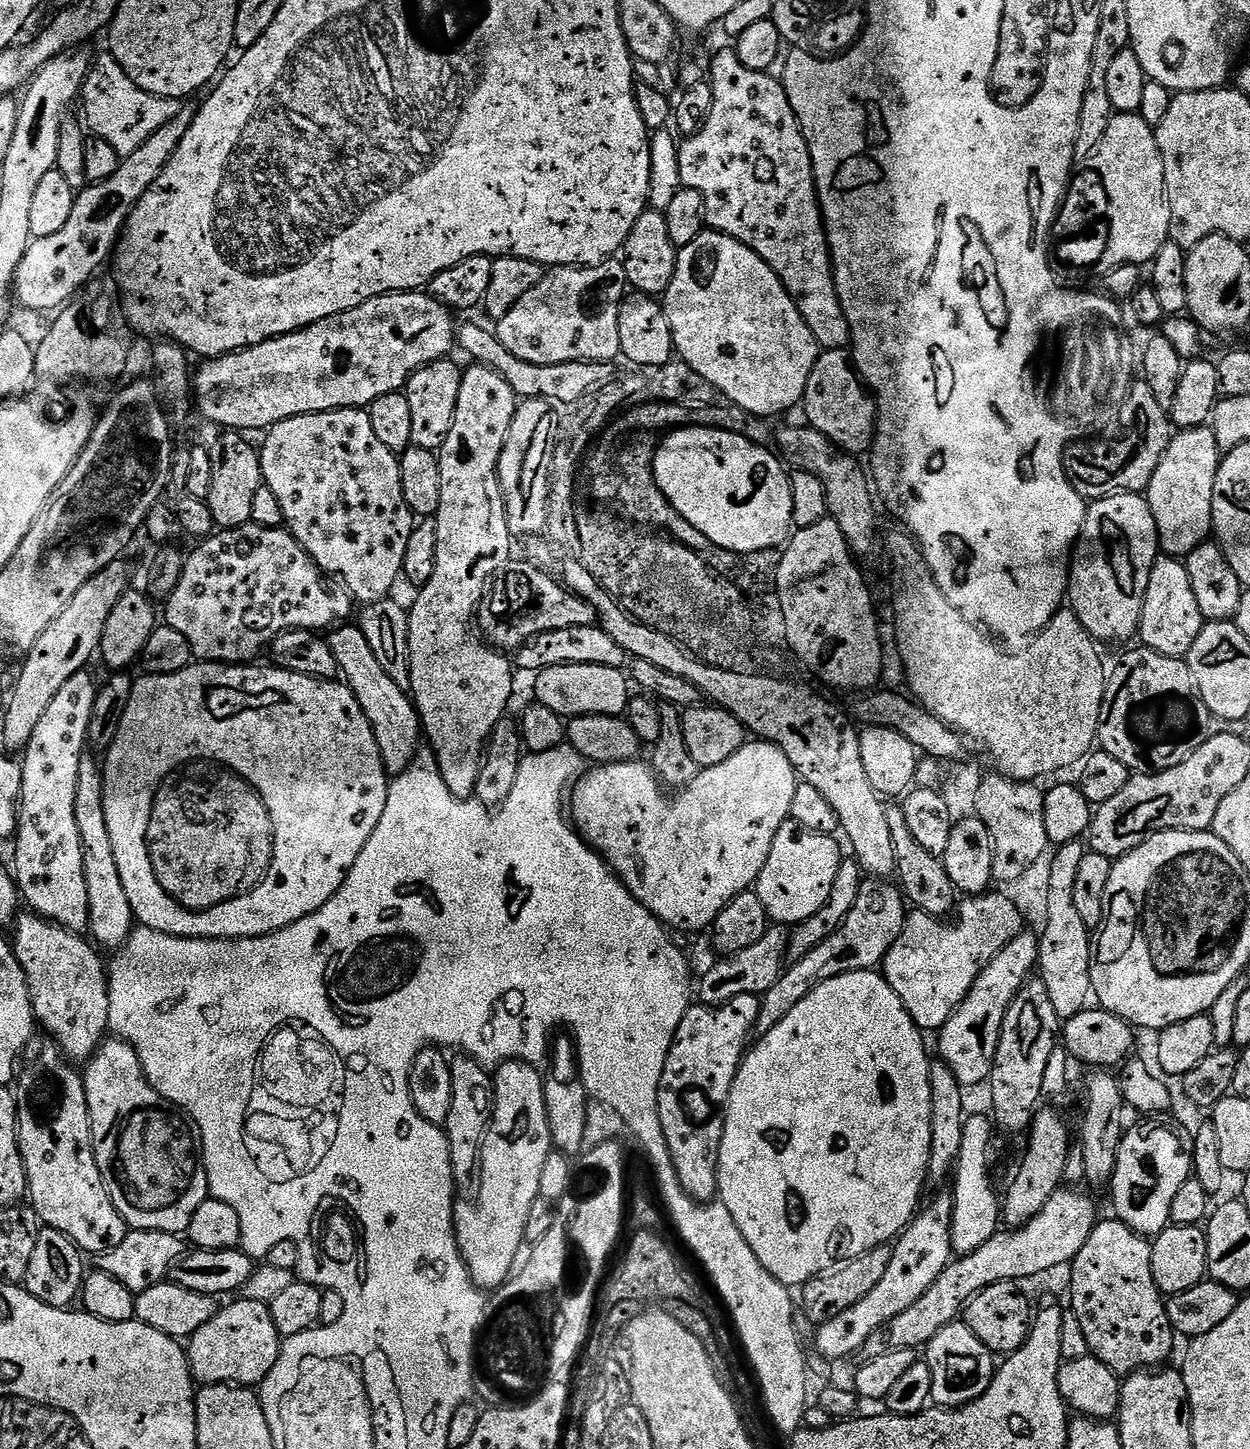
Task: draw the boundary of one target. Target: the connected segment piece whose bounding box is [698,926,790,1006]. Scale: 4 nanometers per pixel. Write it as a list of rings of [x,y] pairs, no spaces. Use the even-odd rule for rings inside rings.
[[[770,926],[766,930],[766,934],[762,934],[762,938],[758,938],[758,942],[754,942],[754,946],[733,956],[717,959],[717,964],[701,980],[699,977],[699,1003],[704,1006],[715,1006],[730,1002],[742,994],[755,996],[768,992],[770,986],[774,986],[774,982],[778,982],[780,973],[785,967],[789,939],[790,932],[787,927]]]

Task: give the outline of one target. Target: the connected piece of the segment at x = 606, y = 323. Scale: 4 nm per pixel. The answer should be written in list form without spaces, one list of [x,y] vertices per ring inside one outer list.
[[[620,258],[603,260],[591,266],[556,266],[551,269],[511,308],[501,320],[495,321],[496,337],[526,362],[535,364],[606,363],[621,355],[618,318],[620,306],[626,299],[630,285],[626,278],[624,261]]]

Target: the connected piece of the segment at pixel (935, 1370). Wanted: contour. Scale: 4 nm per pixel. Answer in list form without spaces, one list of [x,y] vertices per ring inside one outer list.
[[[953,1322],[947,1324],[926,1346],[926,1363],[930,1366],[930,1378],[932,1379],[932,1398],[933,1405],[942,1408],[963,1408],[966,1404],[971,1404],[979,1396],[984,1396],[986,1390],[992,1384],[992,1378],[996,1374],[997,1365],[992,1364],[994,1354],[980,1339],[969,1330],[968,1325],[963,1322]]]

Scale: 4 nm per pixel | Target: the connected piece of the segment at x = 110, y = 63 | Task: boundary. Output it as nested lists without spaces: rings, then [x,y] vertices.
[[[111,54],[100,56],[97,60],[95,57],[91,61],[88,77],[84,80],[84,87],[82,89],[82,104],[83,100],[84,116],[88,119],[86,124],[90,129],[91,135],[100,136],[106,142],[110,142],[110,146],[114,146],[114,150],[121,158],[134,154],[134,150],[138,150],[138,146],[142,146],[142,142],[146,142],[146,138],[150,138],[150,134],[154,134],[154,130],[169,124],[180,113],[182,107],[181,101],[167,100],[142,90],[128,77],[124,67]]]

